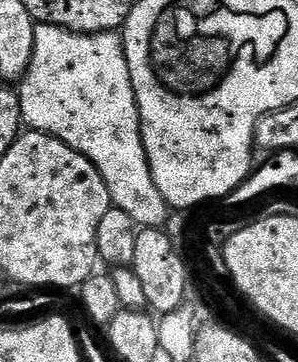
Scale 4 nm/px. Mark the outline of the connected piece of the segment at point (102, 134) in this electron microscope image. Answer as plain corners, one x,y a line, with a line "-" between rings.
36,25
33,60
17,89
21,100
23,126
27,130
52,134
57,140
69,144
69,148
84,154
97,168
97,172
101,172
109,188
114,209
129,212
136,227
166,227
169,207
161,192
157,192
157,184
153,184
139,127
139,109
133,92
133,80
129,76
123,39
118,33
74,34
72,30
62,30
60,26

